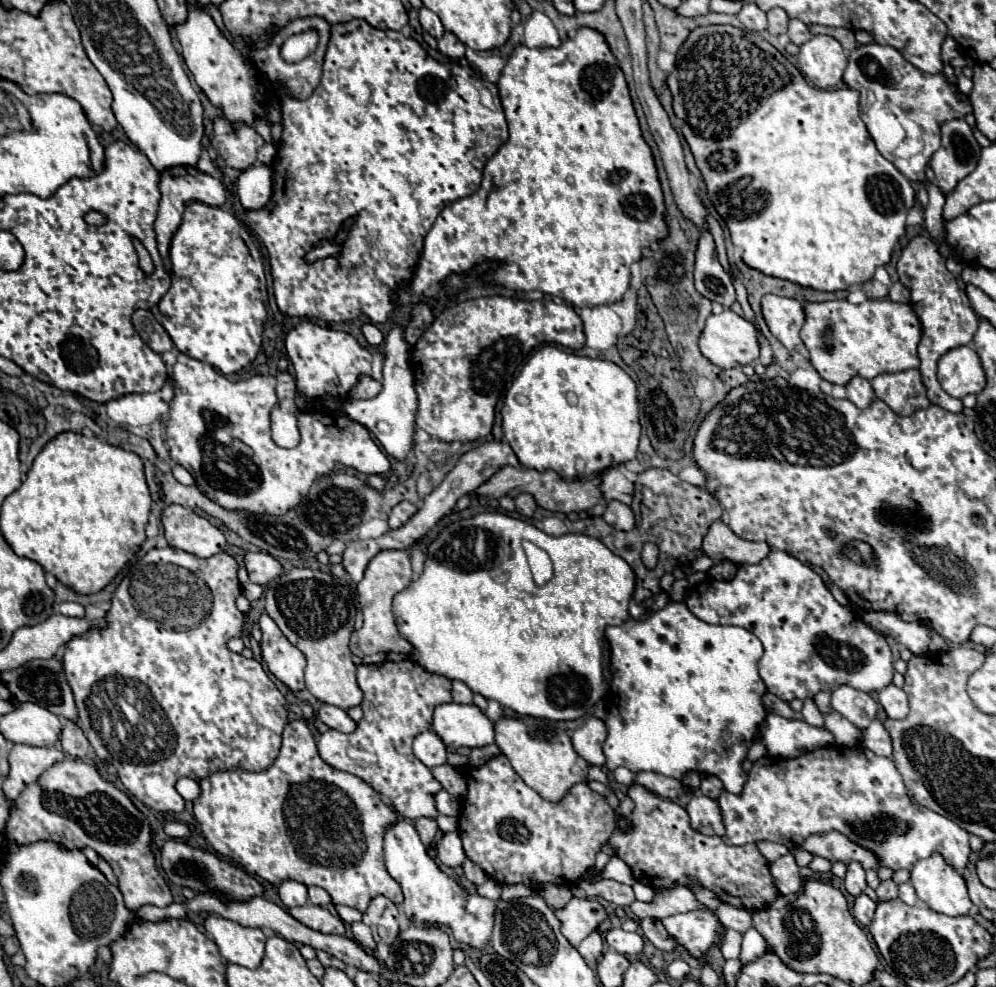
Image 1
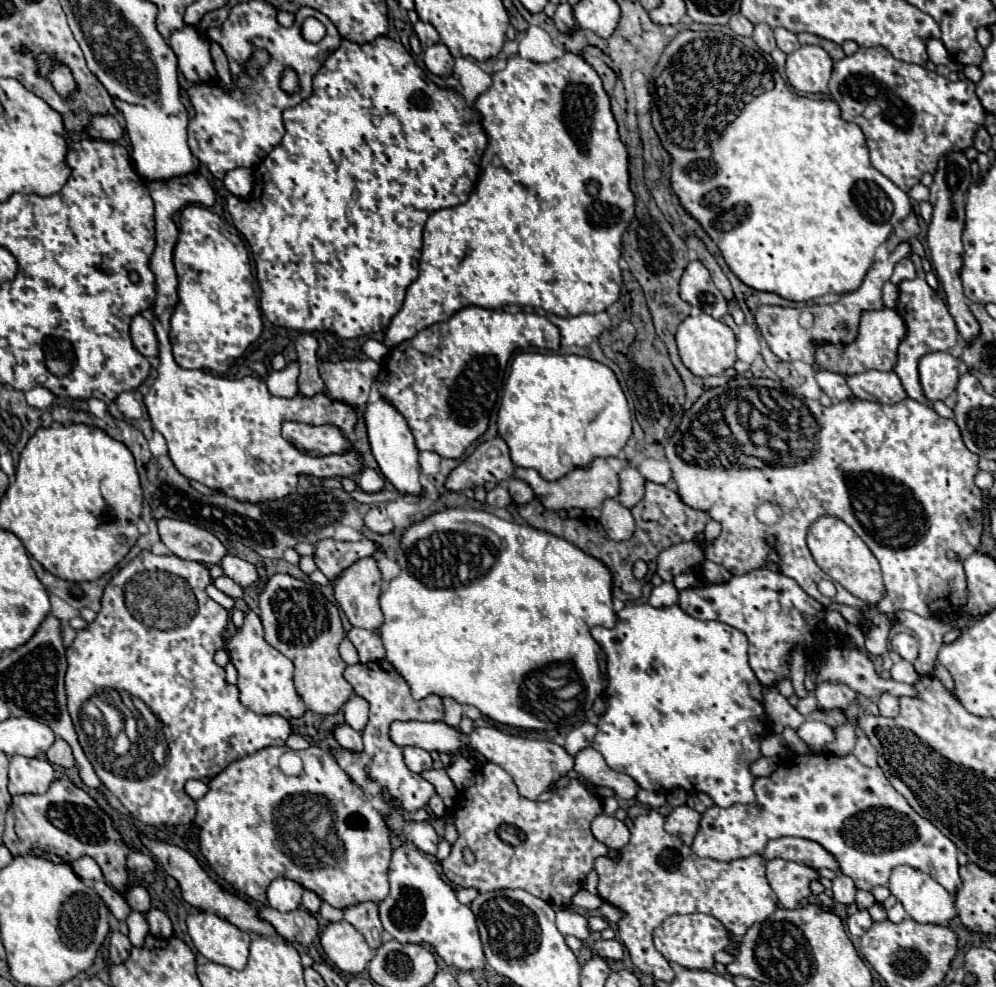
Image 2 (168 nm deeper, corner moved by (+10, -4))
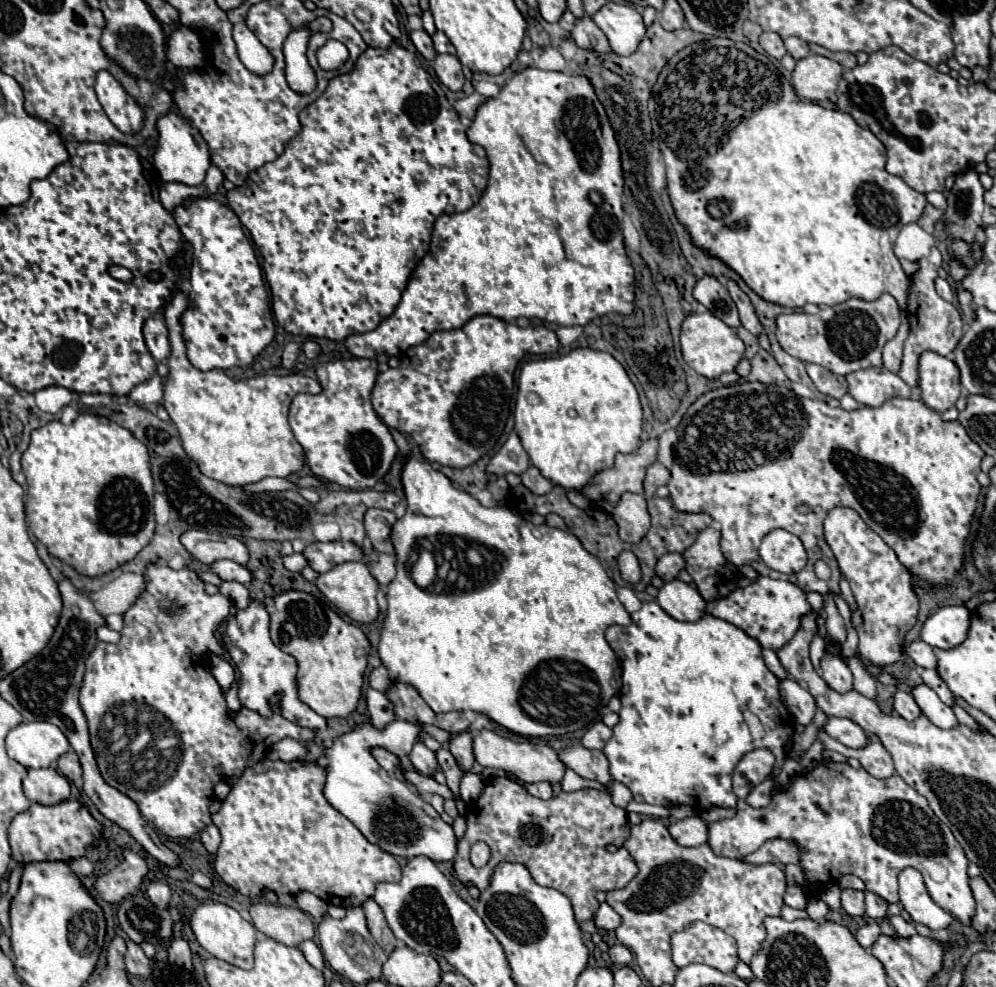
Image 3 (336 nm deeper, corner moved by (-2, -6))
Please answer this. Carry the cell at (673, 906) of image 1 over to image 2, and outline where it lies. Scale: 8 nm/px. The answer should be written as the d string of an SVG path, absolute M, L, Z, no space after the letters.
M604 902L604 904L600 906L600 912L602 912L602 916L604 916L608 922L612 922L612 924L616 924L616 922L624 916L624 912L620 912L620 908L616 908L614 904L608 904L608 902Z

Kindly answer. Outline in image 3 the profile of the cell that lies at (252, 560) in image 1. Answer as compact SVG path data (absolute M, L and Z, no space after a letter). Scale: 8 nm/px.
M220 560L220 562L212 562L210 570L220 578L220 580L236 580L240 584L246 584L252 580L252 574L248 572L248 568L232 562L232 560Z

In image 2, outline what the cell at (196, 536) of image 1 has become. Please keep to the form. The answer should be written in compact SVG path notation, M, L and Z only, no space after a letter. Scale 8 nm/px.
M162 518L158 520L158 532L166 548L182 560L194 560L210 566L218 564L226 554L226 548L214 534L184 520Z

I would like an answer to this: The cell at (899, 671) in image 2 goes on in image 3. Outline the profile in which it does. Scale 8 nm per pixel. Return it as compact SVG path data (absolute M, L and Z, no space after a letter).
M955 704L951 708L959 723L967 725L971 729L977 728L977 722L962 707Z

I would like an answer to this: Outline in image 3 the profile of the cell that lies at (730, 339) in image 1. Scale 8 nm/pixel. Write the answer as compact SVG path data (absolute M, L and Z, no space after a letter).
M710 312L690 314L682 322L680 348L682 348L684 362L706 378L718 378L724 372L732 372L744 354L744 342L738 338L736 330L726 326L720 318L716 318Z

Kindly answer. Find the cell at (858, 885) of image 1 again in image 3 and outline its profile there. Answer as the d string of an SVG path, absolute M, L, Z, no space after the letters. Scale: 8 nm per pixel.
M842 890L842 910L848 916L864 916L864 892Z

